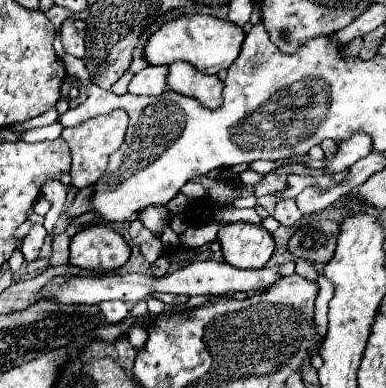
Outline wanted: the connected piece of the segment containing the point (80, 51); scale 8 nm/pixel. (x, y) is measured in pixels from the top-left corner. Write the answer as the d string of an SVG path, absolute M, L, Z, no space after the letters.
M66 19L62 23L62 43L66 53L84 59L86 57L86 45L84 45L84 37L86 37L86 25L84 21L78 19Z

